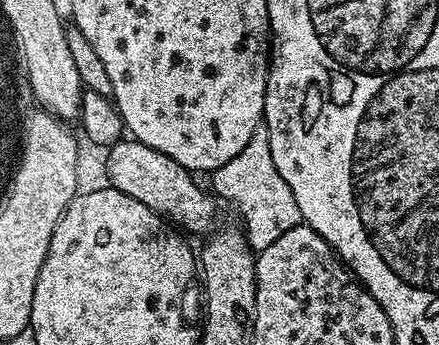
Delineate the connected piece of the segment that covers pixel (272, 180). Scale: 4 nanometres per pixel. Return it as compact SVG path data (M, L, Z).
M256 133L245 148L229 163L212 170L210 174L212 192L218 197L228 197L239 209L244 221L243 227L248 244L259 252L269 247L275 239L302 222L300 208L293 196L292 188L281 177L273 162L272 151L265 135Z

